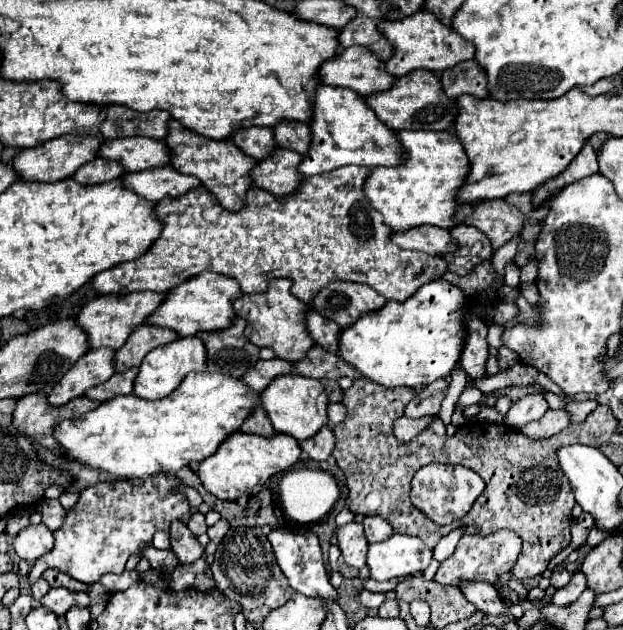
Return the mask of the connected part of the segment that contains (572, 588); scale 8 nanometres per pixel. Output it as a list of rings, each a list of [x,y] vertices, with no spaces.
[[[575,571],[575,573],[573,573],[573,579],[571,579],[565,587],[561,587],[561,589],[555,591],[555,595],[551,597],[551,601],[553,601],[555,605],[569,605],[569,603],[577,601],[577,597],[579,597],[585,589],[587,589],[585,575],[583,575],[581,571]]]

